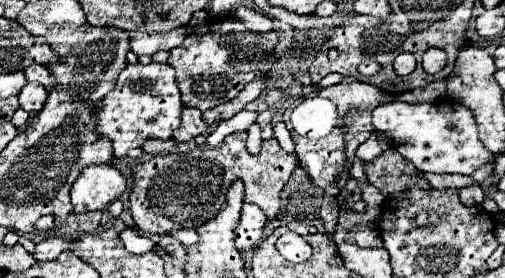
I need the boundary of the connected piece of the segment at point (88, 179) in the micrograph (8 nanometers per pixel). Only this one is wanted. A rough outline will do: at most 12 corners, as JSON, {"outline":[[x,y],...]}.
{"outline":[[112,164],[82,170],[72,186],[78,214],[104,210],[126,190]]}

